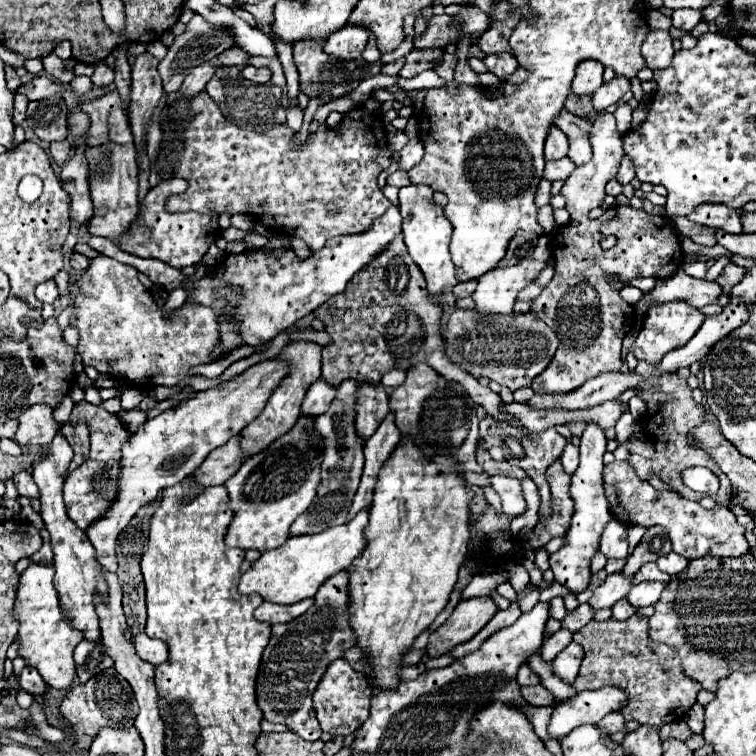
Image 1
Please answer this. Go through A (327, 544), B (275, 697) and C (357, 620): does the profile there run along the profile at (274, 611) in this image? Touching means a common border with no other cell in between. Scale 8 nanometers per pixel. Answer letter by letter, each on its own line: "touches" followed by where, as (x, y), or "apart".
A: touches (287, 603)
B: touches (296, 617)
C: apart

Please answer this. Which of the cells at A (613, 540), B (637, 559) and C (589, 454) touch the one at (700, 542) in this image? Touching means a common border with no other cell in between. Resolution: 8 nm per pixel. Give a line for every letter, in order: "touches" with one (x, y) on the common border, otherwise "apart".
A: touches (620, 521)
B: touches (666, 533)
C: touches (604, 493)

